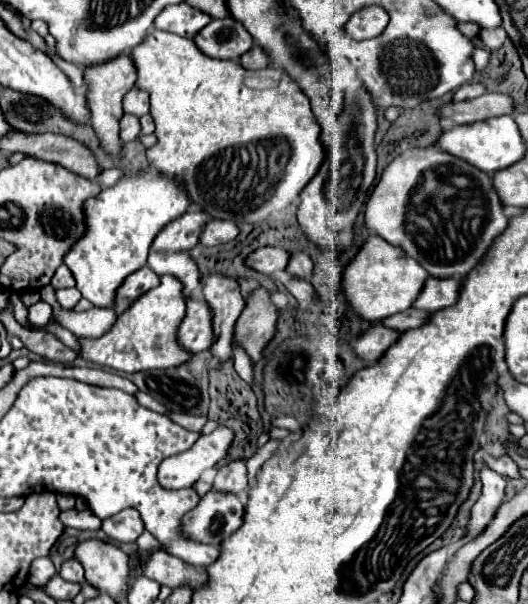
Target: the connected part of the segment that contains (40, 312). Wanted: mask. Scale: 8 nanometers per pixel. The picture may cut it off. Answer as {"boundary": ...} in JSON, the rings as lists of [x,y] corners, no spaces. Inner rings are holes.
{"boundary":[[[38,301],[28,309],[28,319],[34,327],[44,327],[52,319],[52,307],[46,301]]]}

